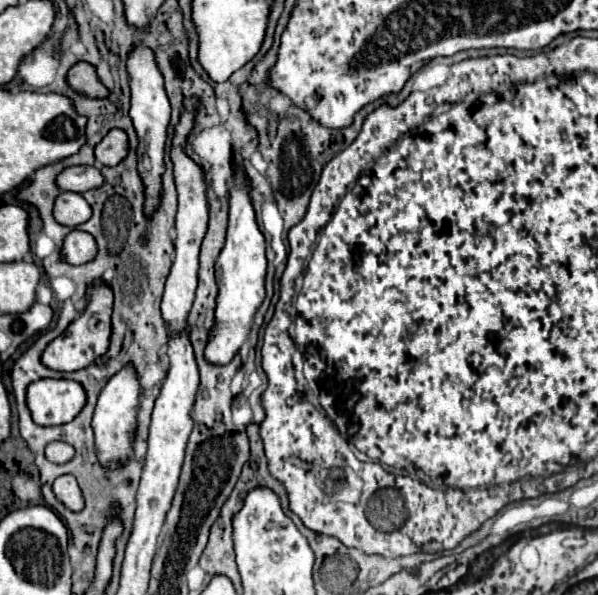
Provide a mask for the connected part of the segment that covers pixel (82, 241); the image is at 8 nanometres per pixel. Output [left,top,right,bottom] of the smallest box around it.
[62,230,98,264]

